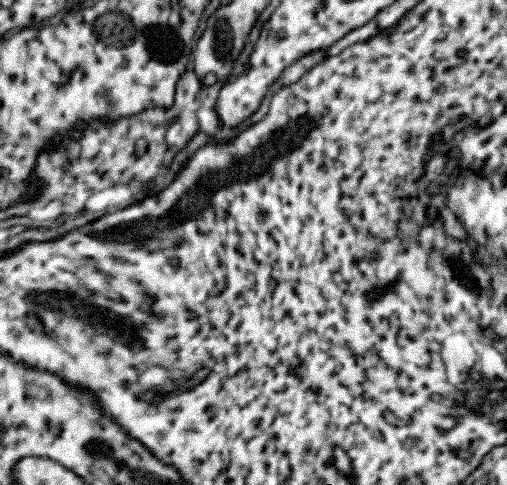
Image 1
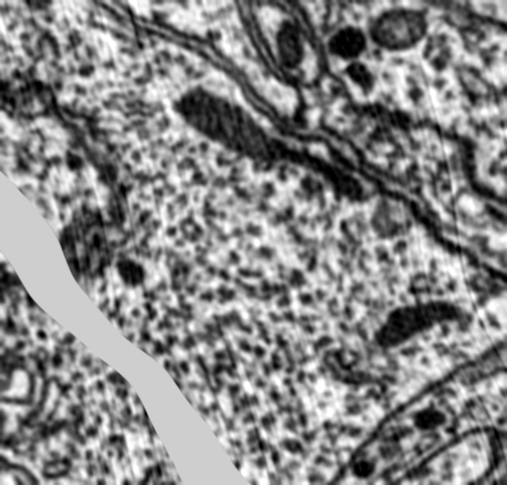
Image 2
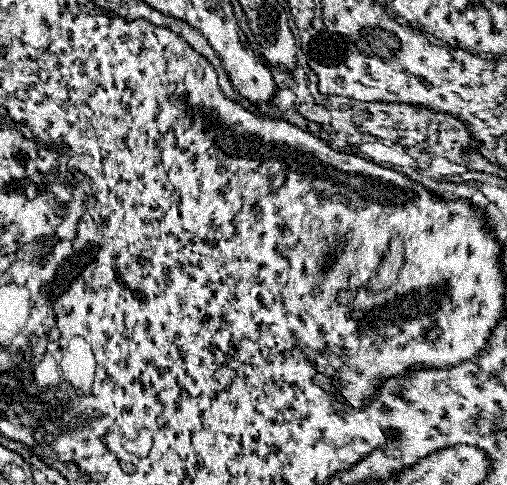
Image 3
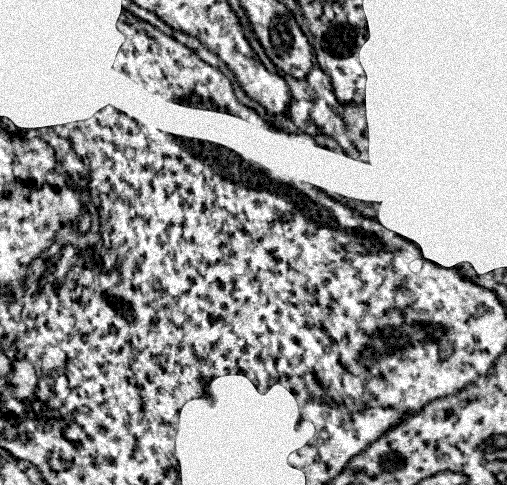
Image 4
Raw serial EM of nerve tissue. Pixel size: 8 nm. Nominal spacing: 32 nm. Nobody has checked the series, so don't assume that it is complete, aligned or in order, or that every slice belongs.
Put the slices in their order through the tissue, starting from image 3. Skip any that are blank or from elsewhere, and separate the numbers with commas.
3, 1, 4, 2

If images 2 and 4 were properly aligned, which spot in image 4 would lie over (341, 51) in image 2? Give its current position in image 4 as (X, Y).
(332, 48)

